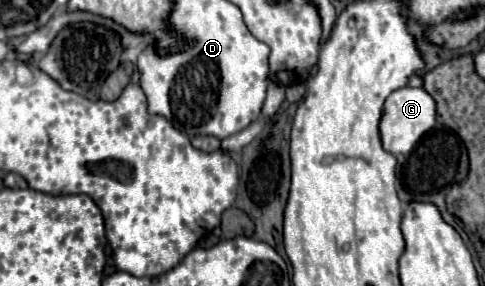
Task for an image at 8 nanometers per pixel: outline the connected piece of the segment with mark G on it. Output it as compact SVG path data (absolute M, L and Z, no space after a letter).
M399 88L395 90L383 106L383 116L379 122L381 144L391 154L409 154L419 138L435 126L435 100L423 88Z

